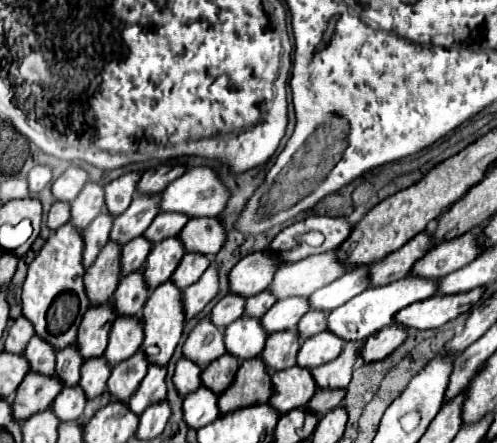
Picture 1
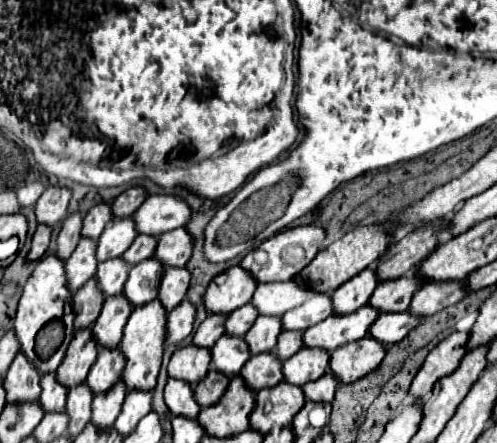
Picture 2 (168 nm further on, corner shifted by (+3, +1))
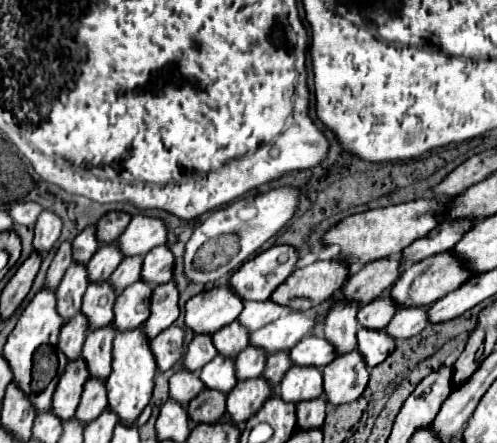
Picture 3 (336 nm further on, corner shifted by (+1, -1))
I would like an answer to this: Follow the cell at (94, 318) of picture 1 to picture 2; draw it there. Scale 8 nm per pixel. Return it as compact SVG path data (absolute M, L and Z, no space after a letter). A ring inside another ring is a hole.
M90 329L76 333L66 349L66 357L62 365L56 371L56 379L60 381L60 385L68 389L80 385L86 379L90 367L94 365L96 355L98 355L98 347L96 341L92 339Z

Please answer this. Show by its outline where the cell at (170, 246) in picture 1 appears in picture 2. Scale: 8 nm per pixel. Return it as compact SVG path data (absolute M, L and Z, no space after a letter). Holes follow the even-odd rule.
M154 257L142 261L140 265L134 265L128 273L128 281L124 285L124 297L130 301L132 307L146 305L148 301L154 301L158 297L158 285L162 279L164 267Z

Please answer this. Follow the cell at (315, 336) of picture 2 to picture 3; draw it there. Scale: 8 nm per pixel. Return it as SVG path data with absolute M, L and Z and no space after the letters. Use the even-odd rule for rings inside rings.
M310 333L290 349L290 359L294 365L326 367L336 359L336 349L324 335Z

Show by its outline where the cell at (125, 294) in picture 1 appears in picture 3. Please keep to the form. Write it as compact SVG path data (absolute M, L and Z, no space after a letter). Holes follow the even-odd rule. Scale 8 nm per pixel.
M112 323L88 331L86 343L82 349L82 357L90 369L90 377L104 377L110 375L112 365L112 343L116 337L116 329Z

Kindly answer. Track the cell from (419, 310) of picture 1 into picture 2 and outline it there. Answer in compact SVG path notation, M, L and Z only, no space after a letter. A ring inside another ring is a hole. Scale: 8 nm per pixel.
M408 311L404 313L384 313L376 317L372 323L372 329L368 329L368 335L382 343L384 347L390 347L398 341L402 341L414 327L420 325L420 317L410 315Z

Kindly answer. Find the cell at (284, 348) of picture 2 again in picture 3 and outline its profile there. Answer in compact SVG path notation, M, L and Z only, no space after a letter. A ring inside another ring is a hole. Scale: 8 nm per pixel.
M280 351L280 353L274 353L268 357L266 361L266 371L264 375L270 379L270 383L274 383L274 391L278 391L278 385L284 377L284 373L290 369L290 357L288 357L288 351Z

